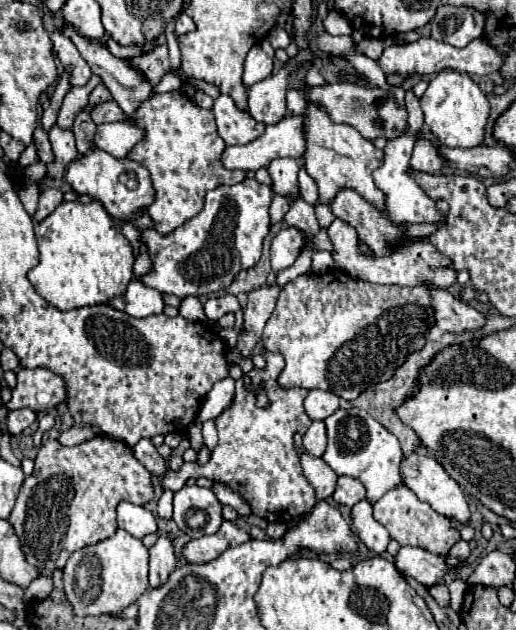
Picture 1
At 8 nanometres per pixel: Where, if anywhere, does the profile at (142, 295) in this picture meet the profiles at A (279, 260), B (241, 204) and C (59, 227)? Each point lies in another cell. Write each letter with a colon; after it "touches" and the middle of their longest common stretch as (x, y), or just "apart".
A: apart
B: touches (148, 286)
C: touches (121, 293)

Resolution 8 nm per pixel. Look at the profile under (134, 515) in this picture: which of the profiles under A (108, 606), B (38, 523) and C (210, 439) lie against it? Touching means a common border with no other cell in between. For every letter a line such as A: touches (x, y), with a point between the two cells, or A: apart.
A: touches (129, 533)
B: touches (119, 503)
C: apart

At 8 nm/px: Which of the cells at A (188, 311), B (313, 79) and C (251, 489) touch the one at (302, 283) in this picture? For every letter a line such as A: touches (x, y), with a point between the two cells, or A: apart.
A: apart
B: apart
C: touches (282, 369)

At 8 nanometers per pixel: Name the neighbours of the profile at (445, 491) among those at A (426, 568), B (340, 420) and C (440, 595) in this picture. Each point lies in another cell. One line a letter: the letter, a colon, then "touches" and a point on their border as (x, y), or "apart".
A: apart
B: touches (400, 472)
C: apart

